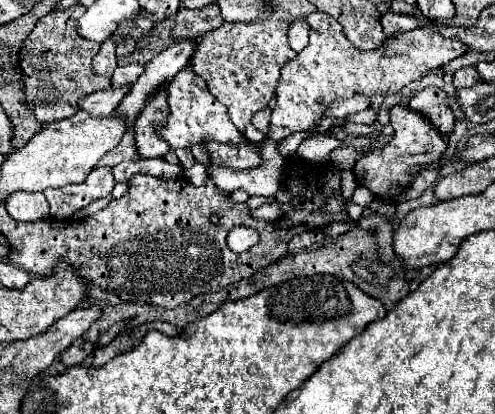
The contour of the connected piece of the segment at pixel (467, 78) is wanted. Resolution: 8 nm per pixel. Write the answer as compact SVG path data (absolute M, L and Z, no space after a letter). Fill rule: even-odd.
M468 66L468 68L460 68L460 70L454 72L454 80L452 80L452 84L454 84L456 88L474 86L476 82L478 82L478 76L476 76L476 72L474 72L472 66Z

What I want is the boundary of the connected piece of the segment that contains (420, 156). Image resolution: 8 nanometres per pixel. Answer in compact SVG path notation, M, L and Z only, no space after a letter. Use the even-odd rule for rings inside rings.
M394 106L390 110L390 124L394 128L392 140L384 148L376 148L360 158L354 166L354 176L360 186L366 186L374 196L394 200L398 198L410 184L408 184L408 168L416 168L416 164L436 162L444 156L448 148L448 140L440 140L440 132L428 128L420 116L408 112L406 106Z

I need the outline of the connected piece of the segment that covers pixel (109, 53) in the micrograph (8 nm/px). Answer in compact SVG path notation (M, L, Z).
M110 36L108 40L102 42L100 52L94 56L94 60L92 60L92 72L98 74L98 76L110 78L116 66L118 66L118 60L116 60L116 44L114 44L114 38Z

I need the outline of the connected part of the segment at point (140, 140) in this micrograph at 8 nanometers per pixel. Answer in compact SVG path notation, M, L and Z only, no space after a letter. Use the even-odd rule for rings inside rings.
M160 86L154 96L148 98L142 112L134 122L134 144L140 158L162 158L170 152L170 144L158 134L168 122L168 94L166 86Z

